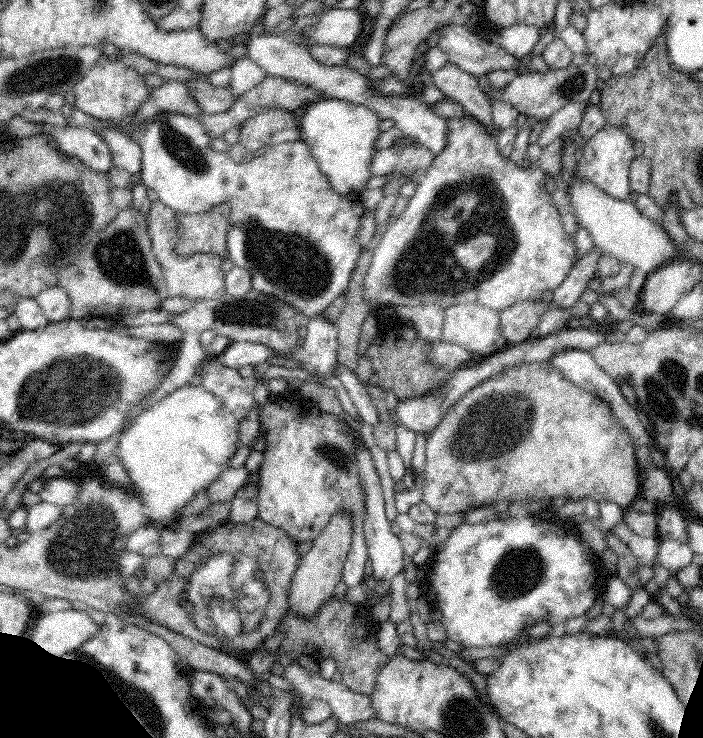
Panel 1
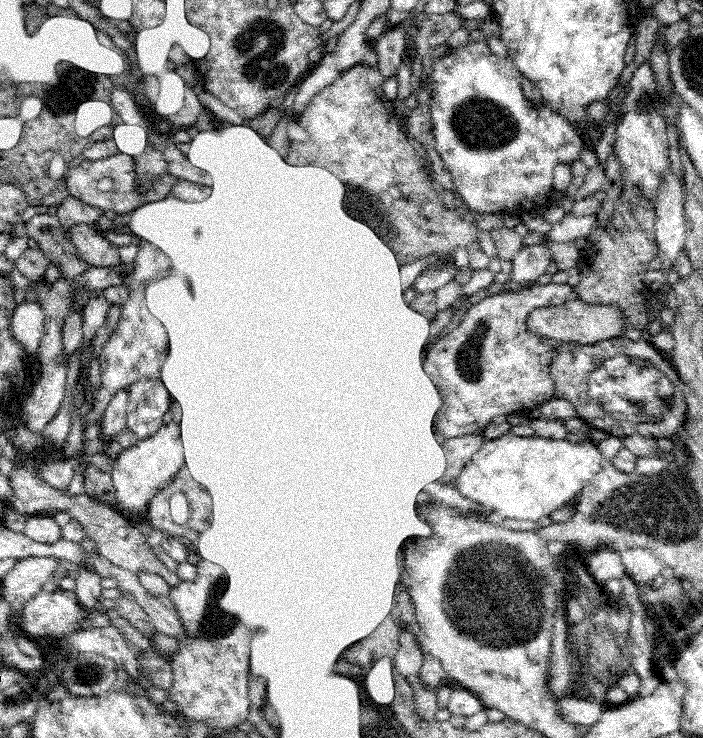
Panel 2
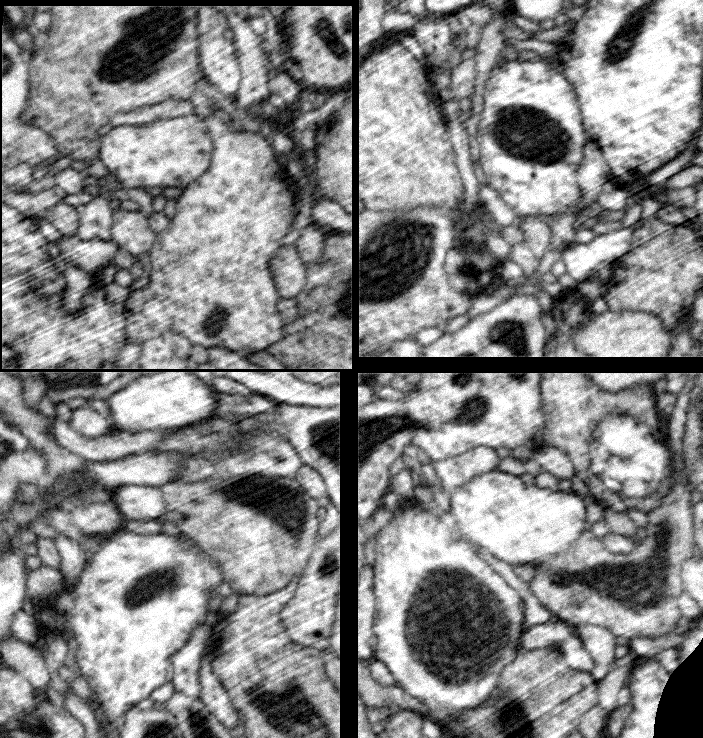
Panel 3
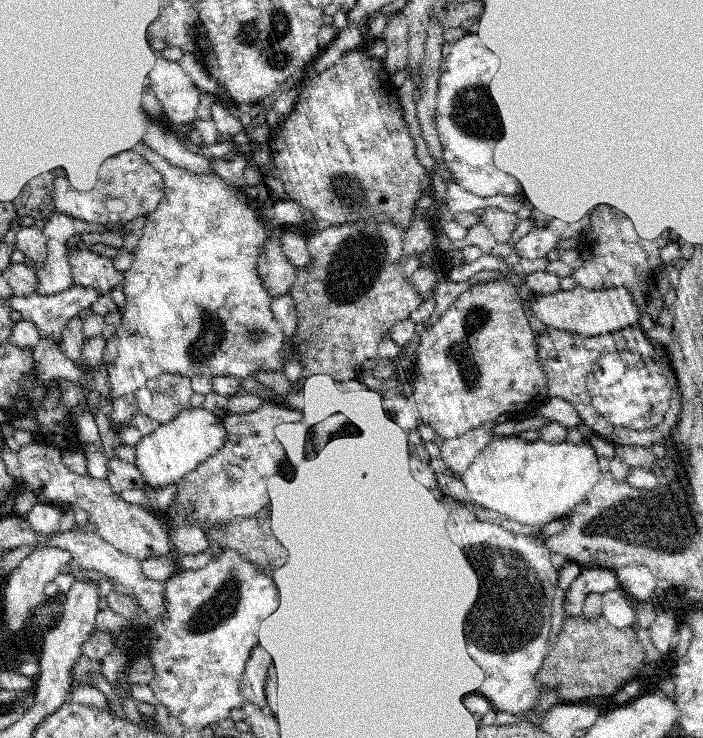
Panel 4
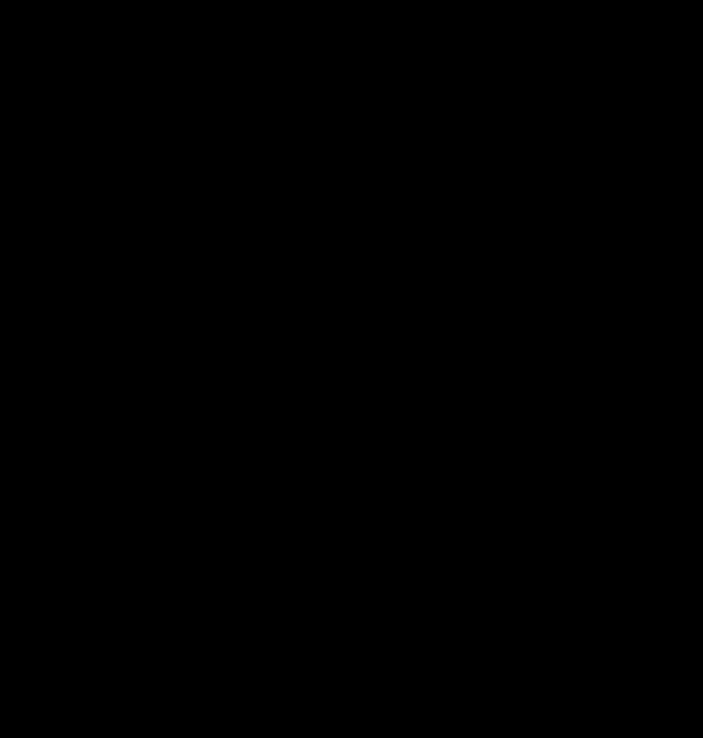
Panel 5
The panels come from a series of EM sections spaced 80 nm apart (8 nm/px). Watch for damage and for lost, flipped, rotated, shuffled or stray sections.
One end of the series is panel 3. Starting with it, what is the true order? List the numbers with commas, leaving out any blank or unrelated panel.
3, 4, 2, 1

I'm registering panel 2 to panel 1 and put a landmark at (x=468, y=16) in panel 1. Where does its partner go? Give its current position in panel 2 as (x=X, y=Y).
(x=9, y=415)

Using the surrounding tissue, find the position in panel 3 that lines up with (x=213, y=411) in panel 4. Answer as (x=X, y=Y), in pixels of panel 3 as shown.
(x=195, y=382)

